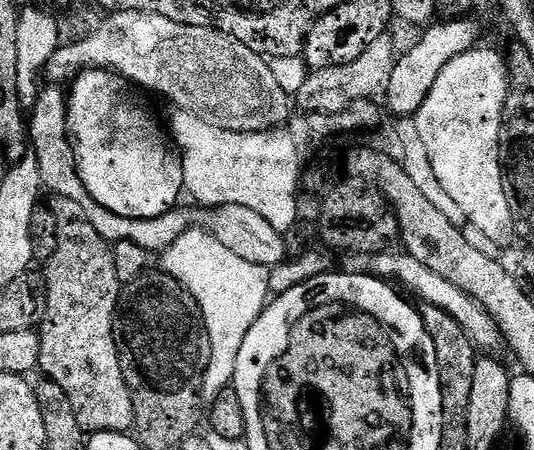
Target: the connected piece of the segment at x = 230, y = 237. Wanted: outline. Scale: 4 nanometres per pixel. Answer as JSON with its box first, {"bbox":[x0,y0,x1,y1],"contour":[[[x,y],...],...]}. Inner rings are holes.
{"bbox":[28,87,287,270],"contour":[[[43,87],[33,101],[32,107],[34,107],[34,113],[29,113],[28,116],[28,144],[38,163],[43,189],[55,196],[72,198],[80,206],[84,206],[92,226],[96,226],[98,233],[106,240],[136,242],[136,246],[140,246],[148,254],[154,254],[154,252],[161,254],[185,232],[200,226],[203,232],[212,234],[216,242],[223,244],[227,250],[232,250],[232,254],[244,258],[244,262],[252,262],[274,270],[277,269],[278,263],[287,259],[285,244],[282,241],[283,233],[272,230],[272,226],[268,226],[268,222],[264,222],[264,218],[260,218],[256,210],[248,210],[246,206],[220,206],[219,208],[175,206],[164,215],[147,220],[133,220],[112,214],[107,208],[94,201],[92,194],[88,194],[88,190],[82,185],[82,179],[78,176],[74,146],[70,142],[70,127],[66,121],[68,100],[63,89]]]}

